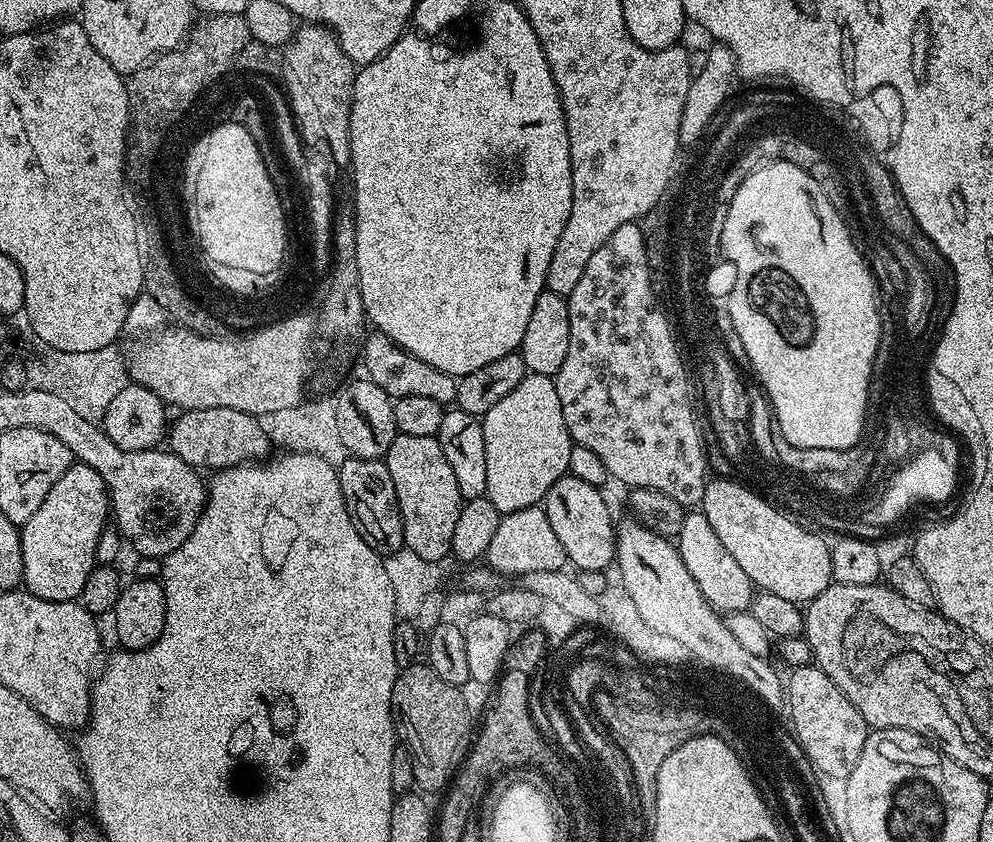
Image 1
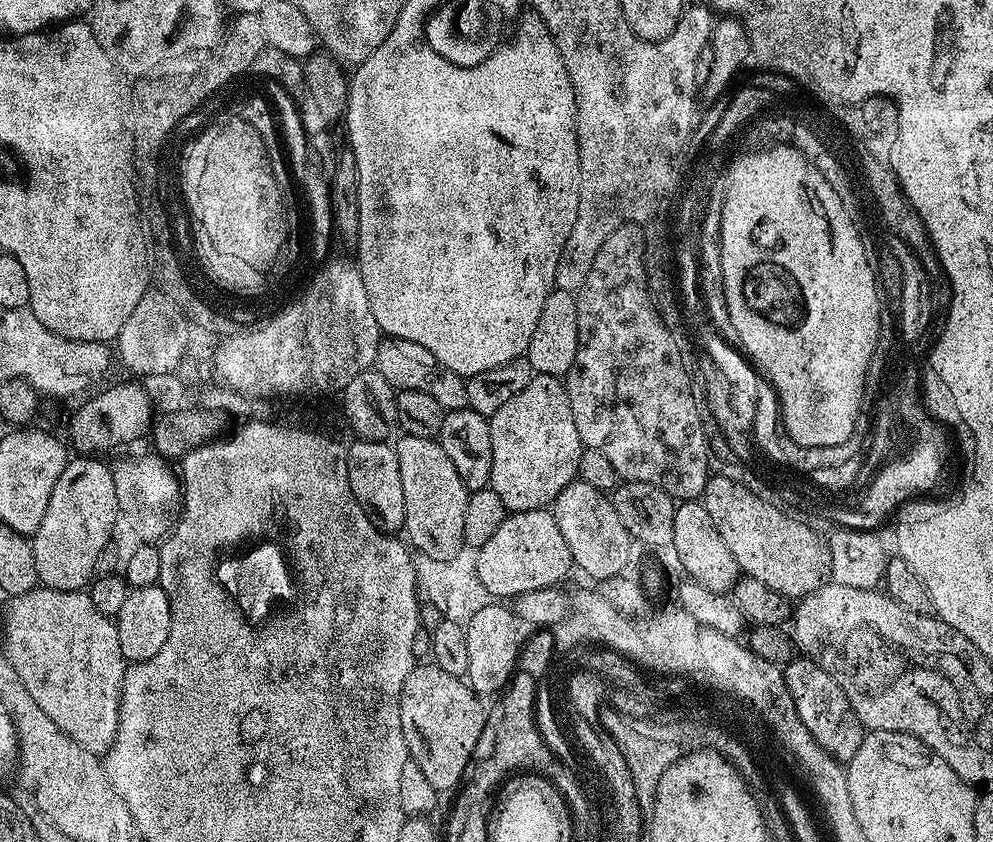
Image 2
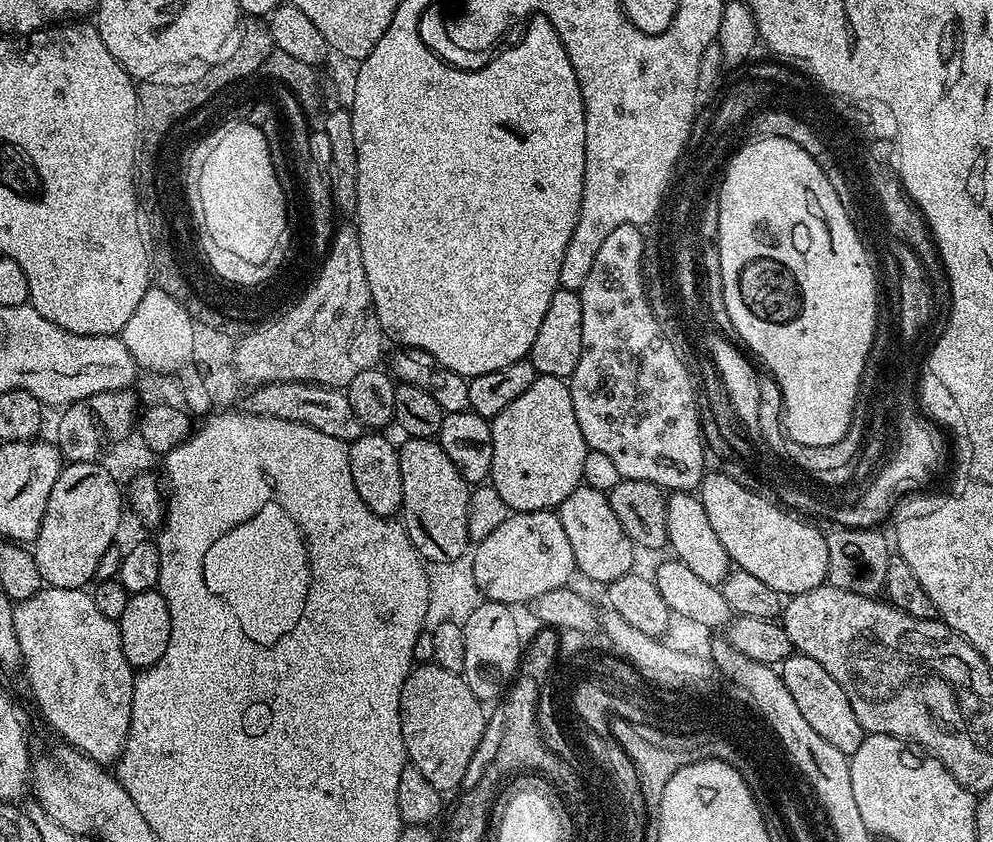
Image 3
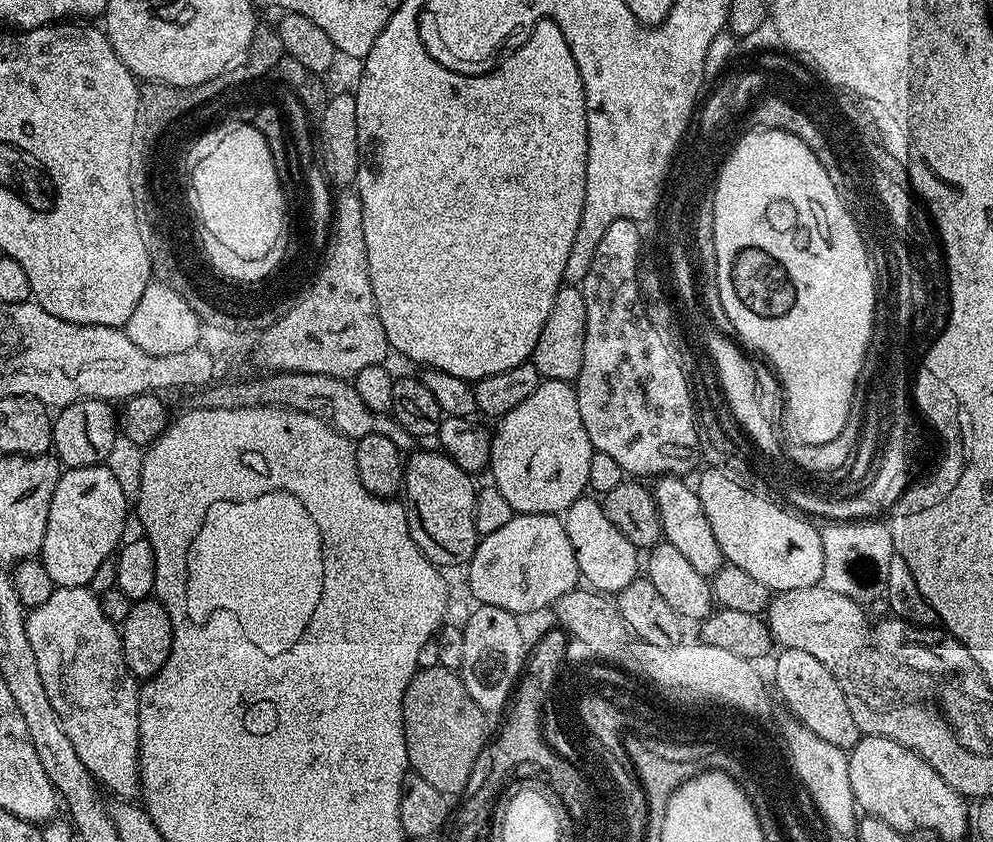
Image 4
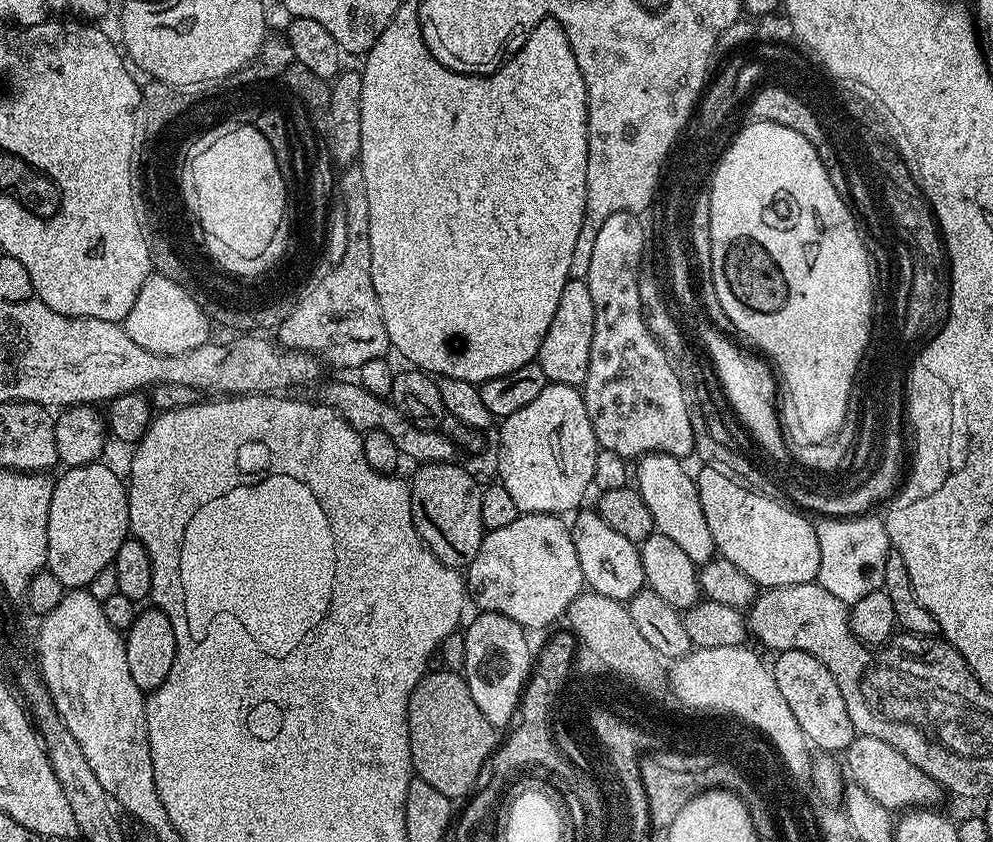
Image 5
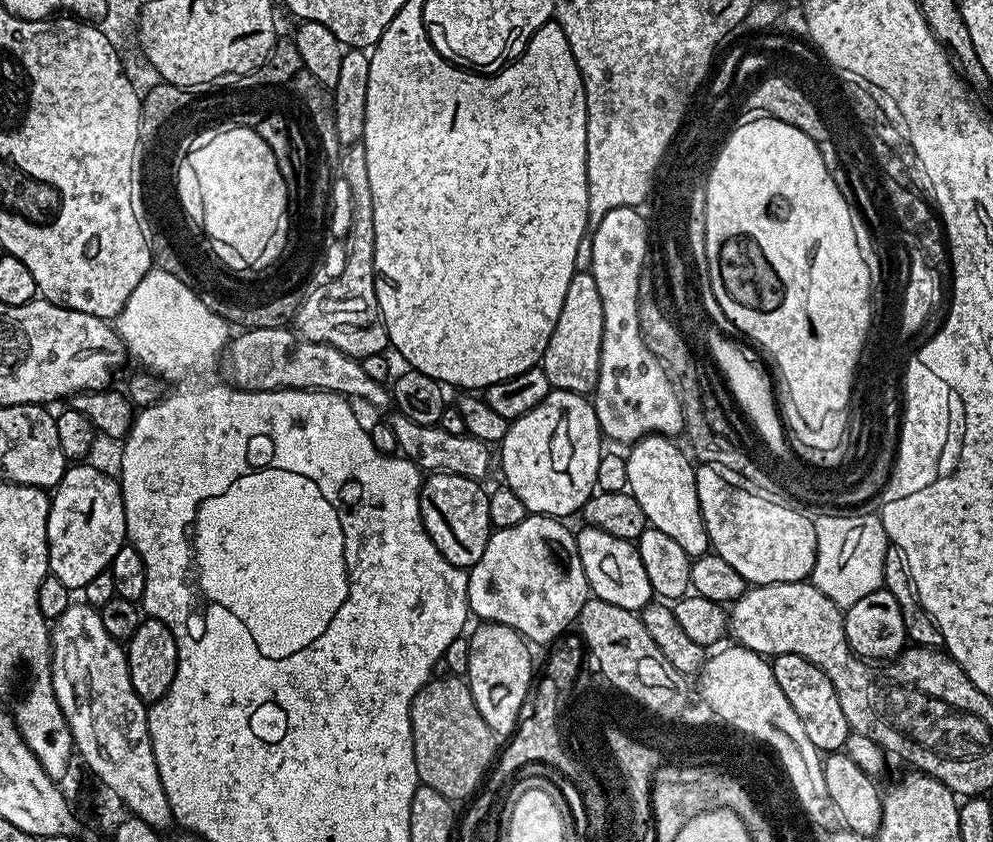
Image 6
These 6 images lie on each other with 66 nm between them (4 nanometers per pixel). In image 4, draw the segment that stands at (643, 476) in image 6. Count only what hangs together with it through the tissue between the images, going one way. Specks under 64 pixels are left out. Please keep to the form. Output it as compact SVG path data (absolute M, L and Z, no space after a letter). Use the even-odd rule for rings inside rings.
M662 476L655 481L652 496L658 506L660 531L666 543L675 546L678 554L683 554L690 566L698 570L698 574L711 578L726 561L714 539L714 530L710 530L710 522L706 522L706 514L702 510L696 489L688 482L679 476Z

